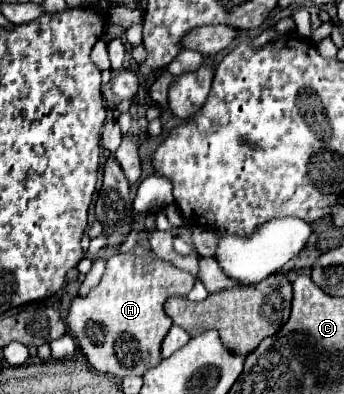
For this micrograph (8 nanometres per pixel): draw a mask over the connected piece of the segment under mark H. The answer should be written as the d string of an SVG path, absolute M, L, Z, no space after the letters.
M138 249L136 253L116 253L106 261L106 271L100 283L86 295L74 297L72 307L68 313L68 329L74 335L76 343L80 345L82 353L90 361L90 365L102 373L110 373L114 377L126 375L144 375L150 367L160 361L160 345L166 337L168 329L172 327L172 319L164 313L164 303L172 295L188 295L194 287L194 275L172 267L172 263L164 263L152 255L148 249Z

